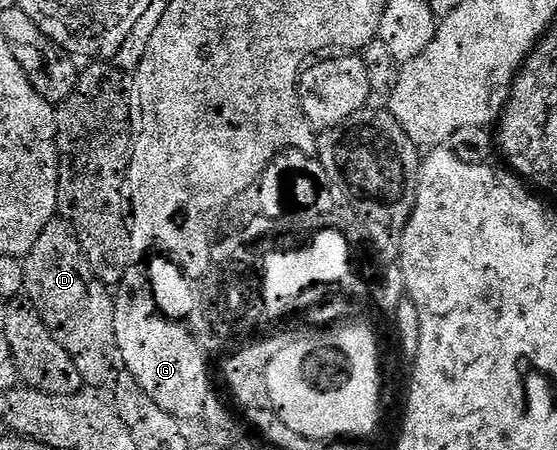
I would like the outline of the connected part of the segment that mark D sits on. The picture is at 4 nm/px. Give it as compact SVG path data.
M59 217L52 219L42 229L42 237L34 241L34 249L23 256L24 264L24 295L36 306L46 329L70 353L74 361L74 369L82 373L82 381L92 389L100 389L104 382L113 376L118 367L118 352L116 349L116 338L114 337L114 298L113 292L94 277L90 269L90 261L86 261L86 253L78 241L78 237L72 231L72 227L66 220Z

